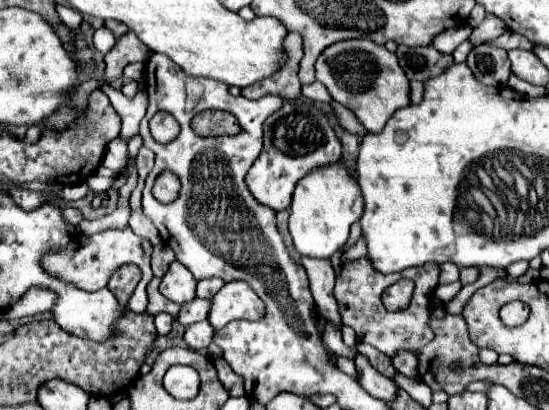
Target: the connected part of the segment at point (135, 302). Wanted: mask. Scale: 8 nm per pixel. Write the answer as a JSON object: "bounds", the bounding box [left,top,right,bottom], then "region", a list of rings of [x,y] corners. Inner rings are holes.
{"bounds":[43,227,153,312],"region":[[[129,227],[123,229],[123,231],[103,231],[103,233],[97,233],[97,235],[83,235],[83,233],[77,233],[71,241],[71,245],[63,251],[63,253],[49,253],[45,259],[43,259],[43,267],[51,273],[51,275],[57,275],[57,277],[63,277],[65,281],[71,281],[73,285],[79,285],[79,289],[85,289],[85,291],[99,291],[103,289],[111,275],[125,263],[135,263],[141,267],[143,271],[143,277],[135,289],[135,293],[131,295],[131,299],[128,301],[128,309],[136,312],[145,312],[147,307],[147,293],[145,293],[145,287],[147,283],[153,279],[153,271],[151,271],[151,263],[149,263],[149,257],[151,257],[151,251],[153,251],[153,245],[145,239],[145,237],[139,237],[135,235]]]}

